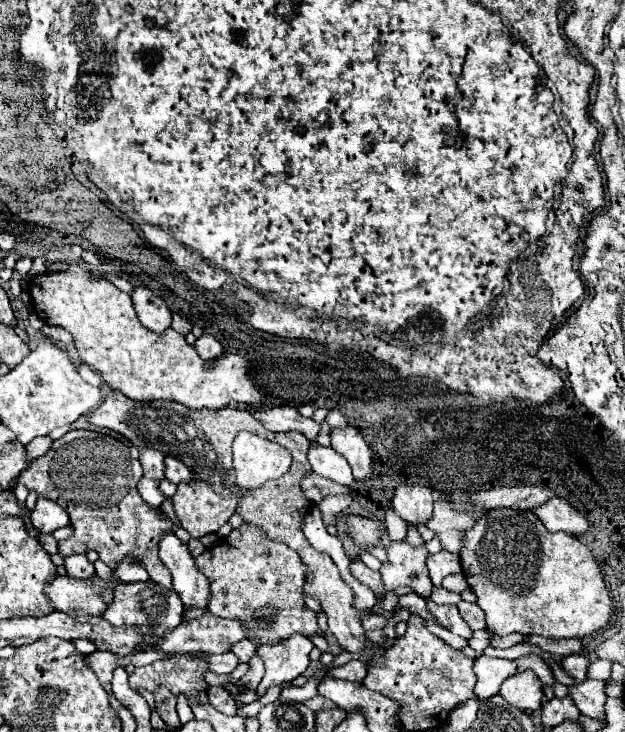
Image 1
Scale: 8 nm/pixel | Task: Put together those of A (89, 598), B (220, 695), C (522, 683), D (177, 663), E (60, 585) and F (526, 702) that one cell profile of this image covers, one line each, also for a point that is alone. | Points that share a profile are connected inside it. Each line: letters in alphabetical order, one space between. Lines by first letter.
A E
B
C F
D

